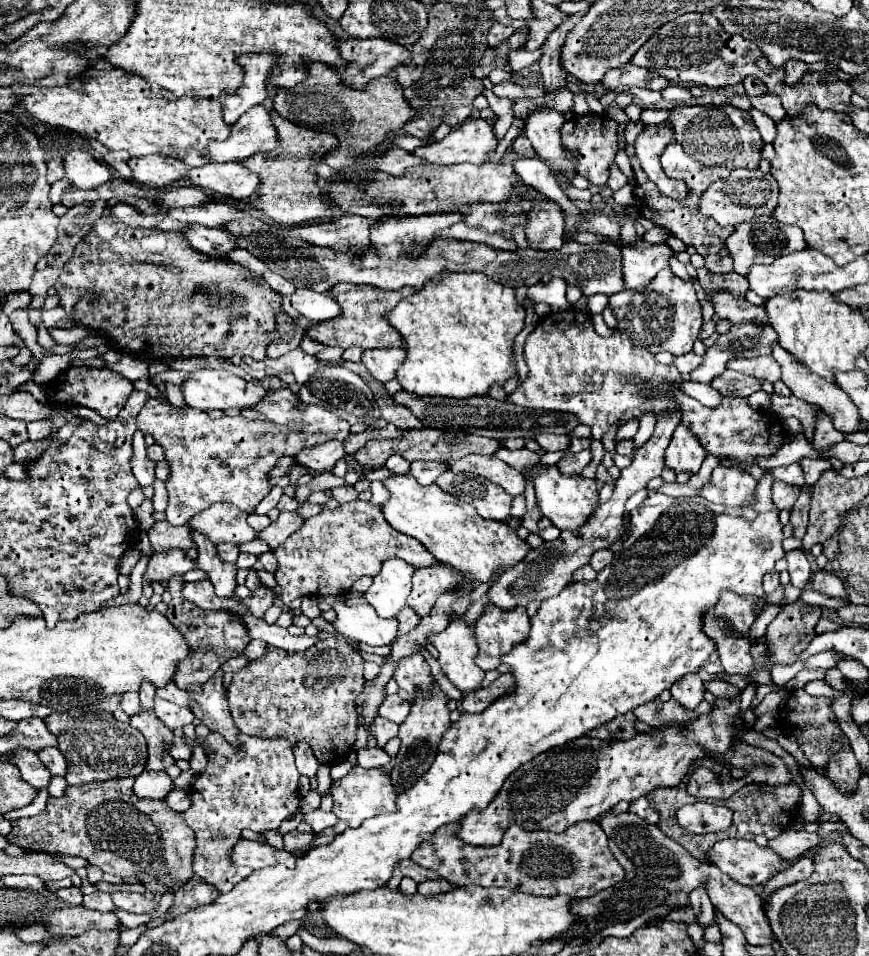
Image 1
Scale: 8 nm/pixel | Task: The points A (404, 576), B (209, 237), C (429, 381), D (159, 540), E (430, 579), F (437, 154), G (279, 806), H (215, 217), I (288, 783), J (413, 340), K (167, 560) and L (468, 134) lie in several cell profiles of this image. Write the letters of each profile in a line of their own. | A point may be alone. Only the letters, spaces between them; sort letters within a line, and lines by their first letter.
A
B
C J
D
E
F L
G I
H
K

